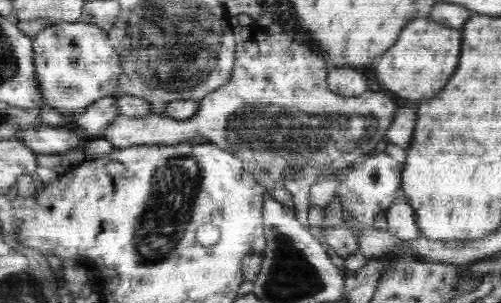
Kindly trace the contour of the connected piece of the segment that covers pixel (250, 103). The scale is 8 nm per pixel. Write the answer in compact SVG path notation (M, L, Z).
M236 26L236 57L234 69L228 83L218 87L200 101L198 111L190 117L178 121L170 116L146 114L131 118L118 114L105 128L100 137L112 143L113 148L126 148L138 145L176 145L188 142L202 135L219 149L236 155L244 168L264 189L280 188L293 197L297 219L308 225L310 204L309 190L312 185L326 177L343 179L349 169L359 165L362 157L375 150L379 141L385 138L387 129L394 119L397 106L388 95L366 91L358 97L342 97L328 88L328 71L323 57L316 51L298 44L294 35L282 32L269 34L254 26Z

